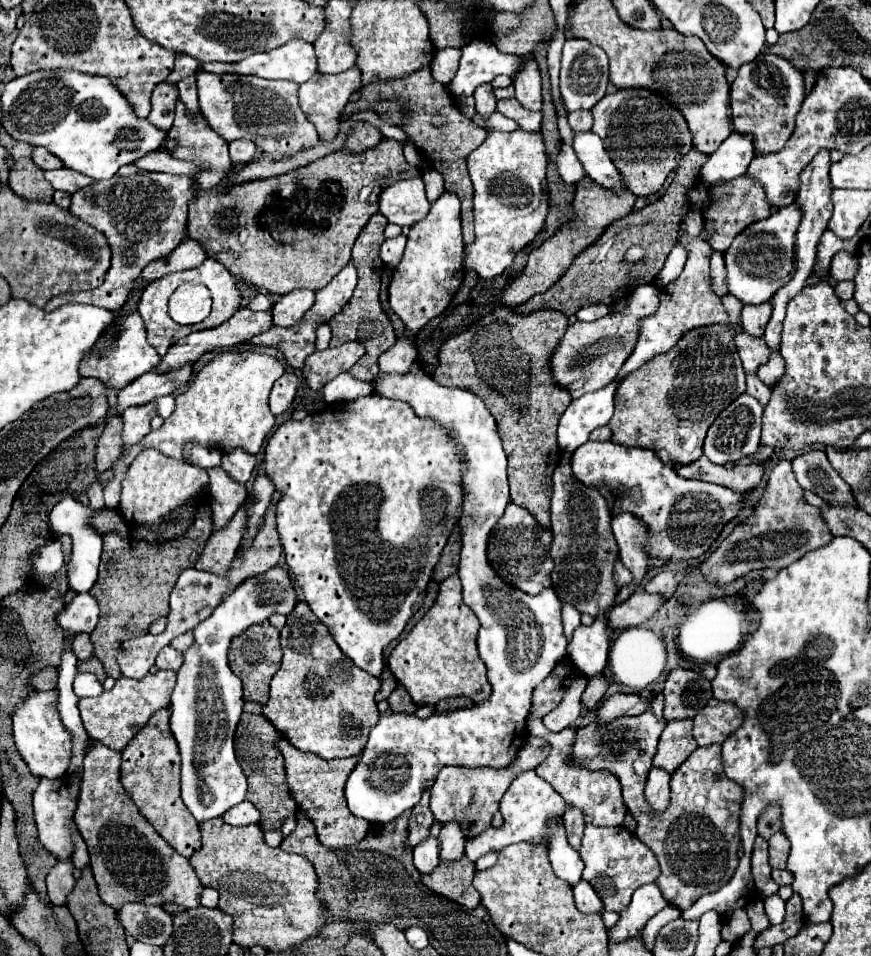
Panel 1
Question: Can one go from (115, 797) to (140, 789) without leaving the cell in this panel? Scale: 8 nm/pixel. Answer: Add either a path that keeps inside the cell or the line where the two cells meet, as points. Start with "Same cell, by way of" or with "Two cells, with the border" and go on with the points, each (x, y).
Two cells, with the border (121, 752), (120, 782), (126, 794), (132, 798), (142, 816), (154, 826), (156, 832), (176, 852), (184, 856)

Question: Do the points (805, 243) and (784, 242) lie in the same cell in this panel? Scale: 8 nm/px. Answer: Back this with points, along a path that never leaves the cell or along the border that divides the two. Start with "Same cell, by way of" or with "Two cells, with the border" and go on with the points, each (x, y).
Two cells, with the border (771, 301), (773, 293), (776, 293), (778, 288), (781, 288), (792, 279), (793, 269), (795, 269), (795, 233), (801, 218), (801, 210), (794, 200)

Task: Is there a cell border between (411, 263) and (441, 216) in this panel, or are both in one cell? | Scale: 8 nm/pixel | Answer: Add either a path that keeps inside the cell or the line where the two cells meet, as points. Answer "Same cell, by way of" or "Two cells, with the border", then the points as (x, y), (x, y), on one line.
Same cell, by way of (429, 253)

